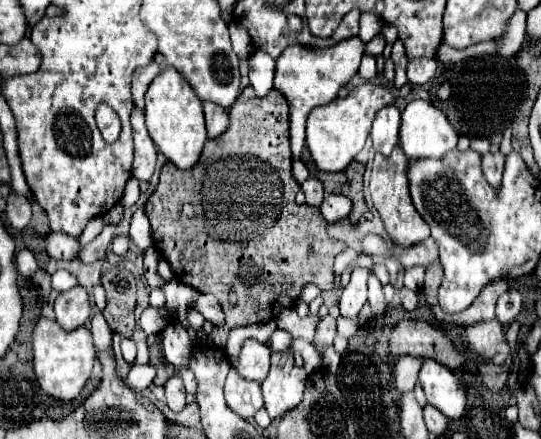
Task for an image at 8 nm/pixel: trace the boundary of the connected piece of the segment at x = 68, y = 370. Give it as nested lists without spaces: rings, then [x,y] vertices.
[[[39,317],[33,329],[33,371],[39,387],[47,395],[59,401],[73,401],[85,387],[93,363],[95,363],[95,345],[91,331],[87,327],[63,331],[55,321]]]

